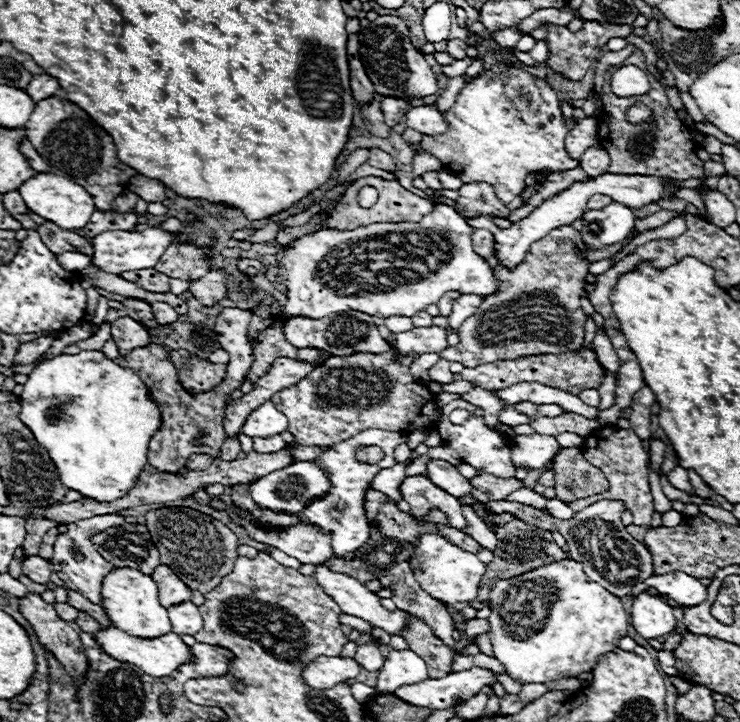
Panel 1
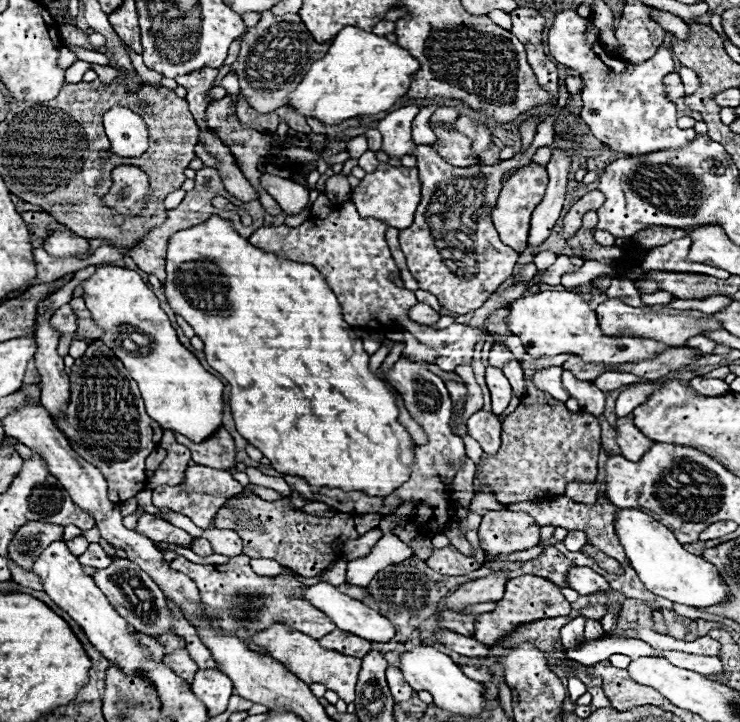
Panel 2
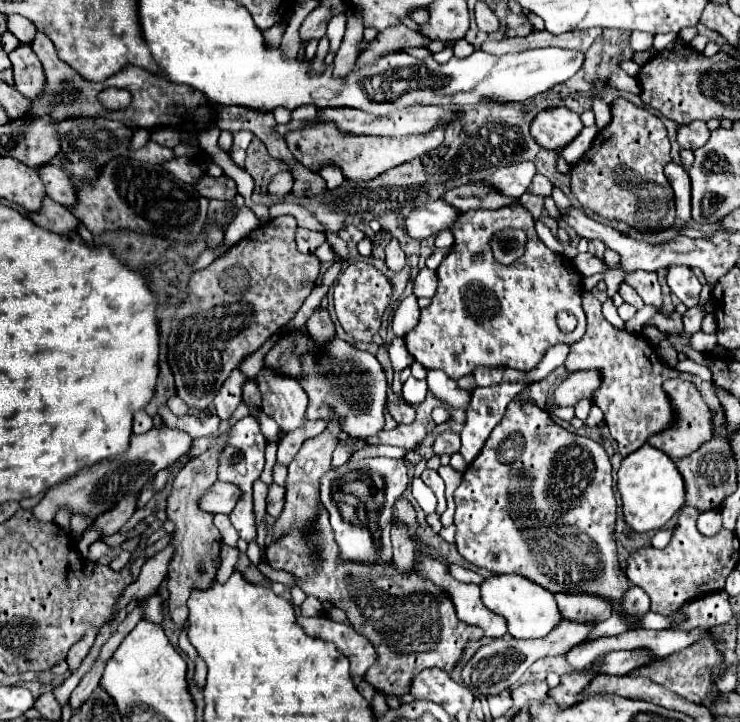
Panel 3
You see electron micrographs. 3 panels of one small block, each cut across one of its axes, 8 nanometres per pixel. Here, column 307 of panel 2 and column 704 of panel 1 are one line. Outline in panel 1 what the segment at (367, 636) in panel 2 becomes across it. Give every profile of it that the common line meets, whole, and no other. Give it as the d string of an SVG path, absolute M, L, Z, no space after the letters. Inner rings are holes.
M670 572L662 576L654 574L652 578L633 586L631 596L636 596L646 588L656 588L660 594L676 600L680 606L696 606L706 598L706 586L702 586L698 578L692 578L686 572Z

